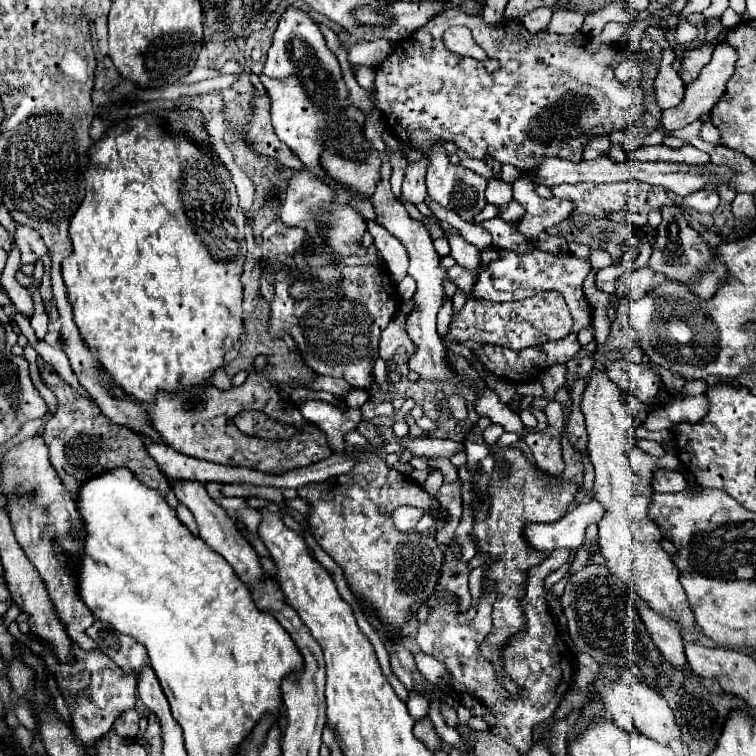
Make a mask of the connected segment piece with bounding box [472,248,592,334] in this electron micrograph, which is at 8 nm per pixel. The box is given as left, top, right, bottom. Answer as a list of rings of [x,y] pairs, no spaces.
[[[498,248],[498,258],[492,260],[486,268],[480,270],[478,282],[474,284],[472,298],[474,300],[490,300],[490,302],[510,302],[510,300],[520,300],[520,298],[530,298],[542,290],[558,290],[574,318],[572,332],[578,334],[582,328],[592,326],[592,306],[588,304],[582,284],[588,272],[592,270],[590,260],[582,260],[578,256],[570,254],[558,254],[552,256],[540,248],[532,248],[526,254],[518,254],[512,250]]]

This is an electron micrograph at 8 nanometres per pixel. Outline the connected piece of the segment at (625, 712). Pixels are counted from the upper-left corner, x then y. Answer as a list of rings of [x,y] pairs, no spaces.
[[[640,680],[616,682],[614,686],[610,686],[610,690],[602,690],[600,698],[606,706],[606,716],[616,726],[630,730],[630,732],[636,732],[636,734],[644,734],[648,738],[654,738],[660,744],[666,744],[666,746],[670,746],[672,742],[682,742],[682,732],[674,720],[670,706],[656,690],[652,690],[644,682],[640,682]]]

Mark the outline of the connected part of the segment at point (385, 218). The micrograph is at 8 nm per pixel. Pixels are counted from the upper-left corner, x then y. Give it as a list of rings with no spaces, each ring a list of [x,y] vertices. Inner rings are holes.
[[[384,154],[384,156],[382,156],[382,176],[380,176],[380,182],[376,184],[376,190],[374,190],[374,194],[372,194],[368,200],[372,202],[372,206],[374,206],[376,214],[378,214],[378,222],[380,222],[390,234],[394,234],[396,238],[400,238],[402,244],[406,246],[408,256],[410,256],[408,274],[418,282],[418,290],[416,290],[416,294],[414,294],[414,298],[412,298],[412,300],[416,302],[416,306],[414,306],[414,310],[412,310],[412,314],[410,314],[410,318],[408,318],[408,322],[406,322],[406,330],[408,330],[412,342],[418,346],[418,350],[416,350],[416,354],[408,360],[408,368],[410,368],[412,372],[416,372],[416,374],[418,374],[420,378],[424,378],[424,380],[436,380],[436,382],[448,380],[448,382],[452,382],[454,386],[464,386],[464,380],[456,378],[456,376],[452,374],[452,370],[448,368],[448,364],[446,364],[446,346],[444,346],[444,342],[440,340],[440,336],[438,336],[438,332],[436,332],[436,314],[438,314],[440,306],[444,304],[444,296],[446,296],[444,290],[442,290],[442,282],[444,282],[444,278],[446,278],[446,272],[444,272],[444,268],[440,268],[440,256],[436,254],[434,244],[432,244],[432,238],[430,238],[430,234],[426,232],[424,224],[418,222],[418,220],[412,220],[412,218],[408,216],[406,208],[404,208],[404,206],[396,200],[396,196],[392,194],[392,190],[390,190],[390,174],[392,174],[392,164],[390,164],[388,156]]]

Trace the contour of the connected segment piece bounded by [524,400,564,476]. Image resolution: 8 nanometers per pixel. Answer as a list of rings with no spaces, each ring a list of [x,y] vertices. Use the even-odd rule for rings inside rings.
[[[552,400],[546,404],[544,414],[548,418],[548,426],[544,430],[538,430],[534,434],[526,434],[524,442],[534,454],[536,466],[550,476],[560,476],[564,470],[564,460],[562,460],[562,430],[564,430],[564,410],[562,406]]]

